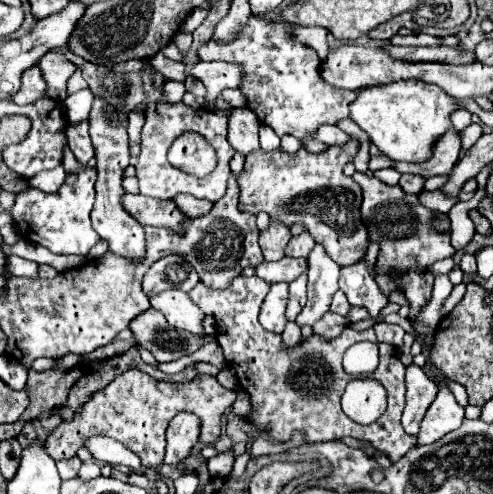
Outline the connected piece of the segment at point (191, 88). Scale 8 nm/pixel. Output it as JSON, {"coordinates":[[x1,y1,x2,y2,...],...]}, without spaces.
{"coordinates":[[188,76,184,82,186,90,194,94,196,97,205,97,206,88,199,80]]}

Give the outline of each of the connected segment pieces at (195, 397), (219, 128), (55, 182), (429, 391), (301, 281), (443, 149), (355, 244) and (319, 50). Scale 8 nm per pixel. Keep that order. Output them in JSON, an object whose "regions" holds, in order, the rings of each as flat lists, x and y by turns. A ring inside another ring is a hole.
{"regions":[[[128,370,120,374,116,380,112,380,112,384,108,384,104,390,96,392,96,396,92,396,92,400,84,404,84,408,74,416,72,422,64,420,50,434,44,448,48,456,52,456,58,462,74,458,78,448,84,444,84,438,100,434,122,442,128,450,138,454,142,466,158,468,164,460,166,428,178,412,198,414,202,420,200,442,214,444,220,436,220,418,224,410,234,404,234,400,236,392,220,386,220,382,208,374,198,374,196,380,188,384,174,384,174,382,156,382,154,378,150,378,140,370]],[[152,66,144,68,142,76,144,76,144,90,146,90,146,96,148,96,150,102,148,102,148,108,146,108,146,124,142,128,142,152,140,152,138,164,136,164,140,194,150,196,150,198,158,198,158,200,174,200,178,194,192,194,196,198,218,202,226,194,226,184,228,184,228,178,230,178,230,160,236,152,228,144,228,138,226,138,228,118,218,116,218,114,214,114,212,110,206,110,206,108,186,106,184,102,168,104,162,96,162,88,154,88,154,84,152,84],[184,132,200,134,216,150,218,164,204,178,196,178,196,176,190,176,190,174,174,168,166,158,168,148,172,146,172,142]],[[60,164,60,166,56,166,56,168,52,168,52,170,44,170,44,172,40,172,40,174,36,174,32,180,28,180,30,184,32,184,32,188,38,188,38,190,42,190,42,192,56,192,62,184,64,184,64,180,66,180,66,170,64,170,64,166]],[[416,364,406,368,406,384,408,384,408,392,406,392,406,408,402,416,402,426,406,434,416,436,426,410,436,398,438,386]],[[306,276,296,278,290,282,290,296,288,296,288,308,286,308,286,318,296,320,296,316,302,312,306,304]],[[450,128,442,138,440,144,436,144,432,160,424,164,408,164,408,162,398,162,396,170,400,174,418,174,422,178,430,176,446,176,458,162,460,158,460,132]],[[350,140,348,148,336,148,330,146,328,152,324,154,310,154,304,148,300,148,296,154,286,154,282,150,274,150,274,152,254,152,252,156,246,156,246,164,244,164,244,172,238,178,238,186,240,186,240,210,242,212,268,212,270,218,278,218,284,224,292,226,294,222,302,222,308,226,308,232,312,234,312,238,320,244,324,244,328,256,338,264,338,266,350,266,360,262,366,256,370,238,368,238,368,230,362,222,360,216,360,204,362,204,362,190,360,186,342,174,342,168,348,160,354,158,354,154,358,152,358,142]],[[294,26,294,32,296,32,296,38,304,40,304,44,308,44,320,56,320,60,326,58,326,54,328,54,328,30,326,28]]]}

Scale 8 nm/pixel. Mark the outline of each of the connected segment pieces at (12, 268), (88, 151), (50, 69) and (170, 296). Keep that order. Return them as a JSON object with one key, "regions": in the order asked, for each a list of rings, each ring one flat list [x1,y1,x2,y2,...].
{"regions":[[[8,254,8,266,6,266,10,276,26,276,26,278,38,278,38,264,18,258,14,254]],[[88,122,78,124,76,128,68,126,66,136,68,136,68,146,74,152,76,160,82,164,88,164,94,158,94,148,92,148,92,142,88,136]],[[48,52,44,56,44,60,40,60,38,66,44,74,44,80,48,82,48,96,50,98,56,96,56,100,64,100,66,82,74,74,76,66,70,60,66,60,66,56,60,52]],[[168,290,160,296,152,296,152,308,160,310,166,320,178,328,188,330,194,336,204,336,204,312,190,300,186,292,180,290]]]}

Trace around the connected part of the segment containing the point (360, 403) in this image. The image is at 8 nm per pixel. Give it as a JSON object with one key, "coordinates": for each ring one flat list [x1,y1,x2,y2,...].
{"coordinates":[[352,380,342,394,342,410,358,424,370,424,384,412,384,388,376,380]]}

